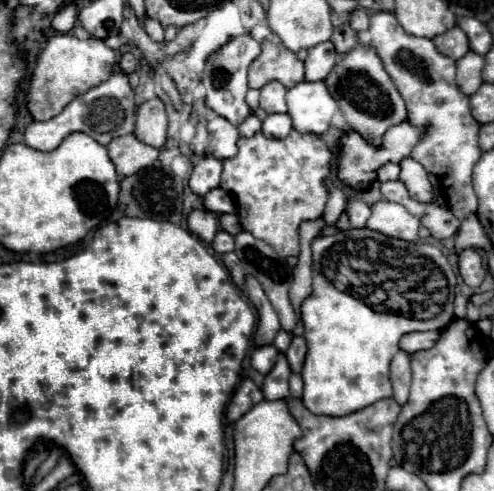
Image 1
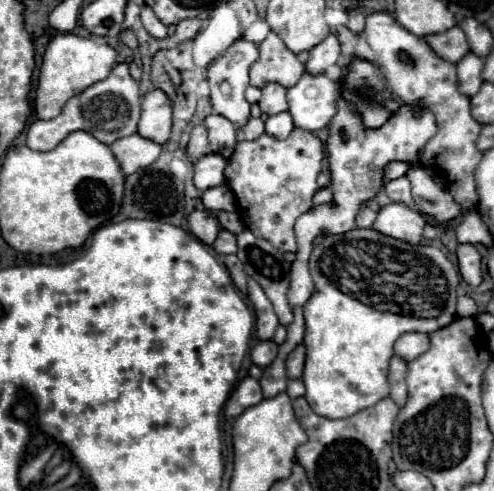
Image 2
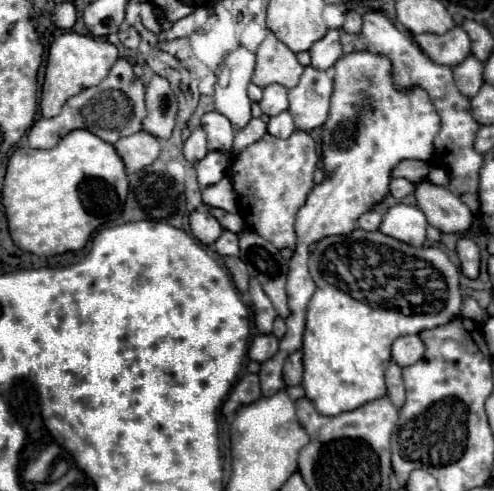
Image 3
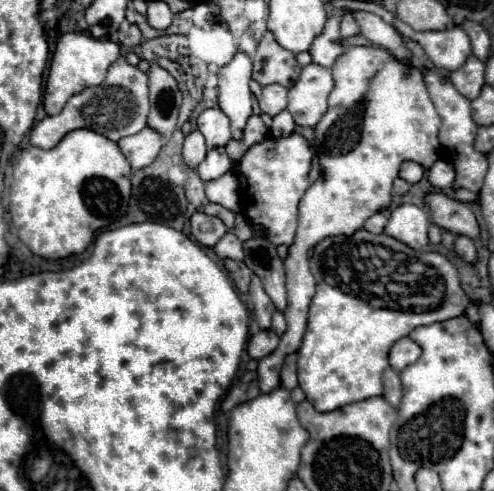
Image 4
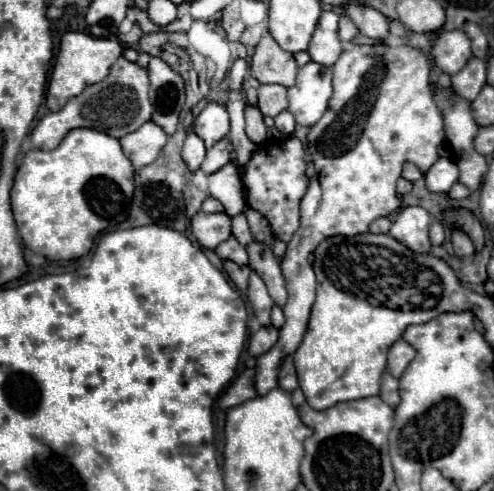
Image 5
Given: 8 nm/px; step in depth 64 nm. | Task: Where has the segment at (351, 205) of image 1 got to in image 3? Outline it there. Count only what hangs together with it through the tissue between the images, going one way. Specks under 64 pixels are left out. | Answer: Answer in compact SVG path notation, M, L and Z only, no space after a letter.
M370 210L370 212L366 212L366 214L358 220L358 224L360 224L362 230L370 230L370 232L374 232L374 230L380 228L380 220L382 220L382 214L376 212L376 210Z

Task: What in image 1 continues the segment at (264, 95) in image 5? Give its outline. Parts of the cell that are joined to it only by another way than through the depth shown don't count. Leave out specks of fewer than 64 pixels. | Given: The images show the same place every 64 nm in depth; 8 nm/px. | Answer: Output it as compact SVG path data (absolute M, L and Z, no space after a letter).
M268 82L266 86L260 88L260 108L266 114L274 114L274 112L286 112L286 88L280 82Z

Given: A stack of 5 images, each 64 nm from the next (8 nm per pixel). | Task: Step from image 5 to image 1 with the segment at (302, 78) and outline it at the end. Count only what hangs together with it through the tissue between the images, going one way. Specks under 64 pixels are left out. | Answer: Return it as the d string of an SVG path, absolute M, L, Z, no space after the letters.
M302 80L300 84L292 86L286 92L286 104L294 128L298 132L310 134L326 132L332 124L334 114L338 114L340 110L336 98L328 92L324 80L318 82Z

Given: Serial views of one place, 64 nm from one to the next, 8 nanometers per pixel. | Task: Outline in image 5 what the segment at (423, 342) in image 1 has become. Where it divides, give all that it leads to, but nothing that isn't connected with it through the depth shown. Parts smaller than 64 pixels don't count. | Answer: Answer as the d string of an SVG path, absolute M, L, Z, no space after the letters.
M404 340L394 342L392 348L388 350L388 366L386 366L386 370L388 370L392 376L400 378L400 376L404 374L406 366L412 362L414 354L416 354L416 350L414 350L410 344L406 344Z

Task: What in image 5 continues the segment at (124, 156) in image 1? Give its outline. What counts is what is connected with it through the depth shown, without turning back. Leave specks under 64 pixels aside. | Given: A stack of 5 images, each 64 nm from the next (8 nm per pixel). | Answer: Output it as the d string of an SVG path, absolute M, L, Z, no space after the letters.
M148 120L136 132L122 136L120 144L124 148L124 154L132 160L134 168L140 170L142 166L152 164L158 158L166 140L168 140L168 134L156 122Z

